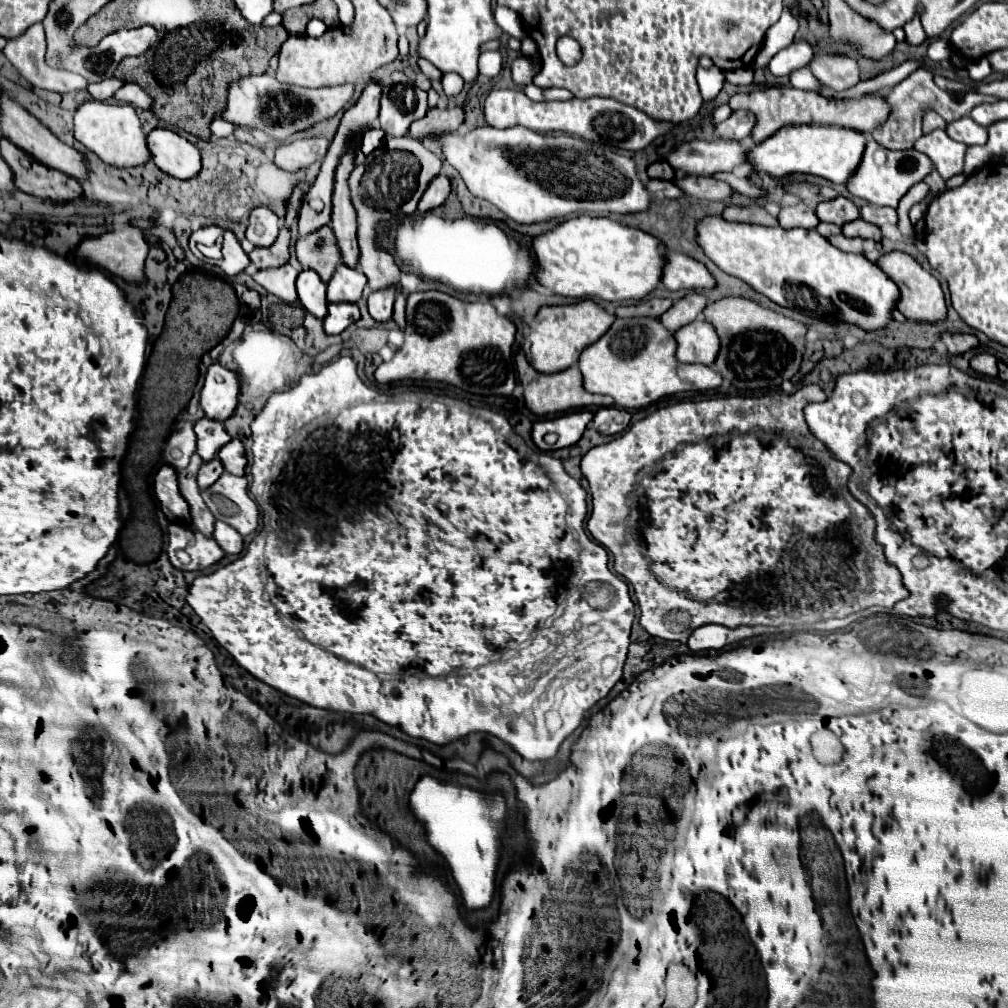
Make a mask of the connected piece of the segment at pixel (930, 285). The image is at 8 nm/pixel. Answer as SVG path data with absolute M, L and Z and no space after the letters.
M889 252L889 254L879 256L879 260L875 264L897 284L899 300L895 306L905 318L909 318L909 320L939 320L939 318L943 318L943 312L947 312L947 308L945 308L945 298L943 298L939 280L935 276L931 276L927 270L923 270L921 264L917 264L909 254Z

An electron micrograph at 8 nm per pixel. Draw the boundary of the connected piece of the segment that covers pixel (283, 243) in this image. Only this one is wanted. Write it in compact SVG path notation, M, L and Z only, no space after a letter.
M285 228L285 236L279 236L269 248L255 248L249 258L251 262L261 270L261 268L277 268L289 262L289 228Z

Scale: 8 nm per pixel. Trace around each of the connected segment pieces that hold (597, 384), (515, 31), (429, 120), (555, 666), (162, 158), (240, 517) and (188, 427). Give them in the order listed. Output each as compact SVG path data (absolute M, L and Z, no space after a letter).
M617 318L609 332L595 344L583 350L579 368L583 372L583 386L593 394L609 394L615 404L625 410L645 408L663 396L687 391L719 388L723 378L711 366L681 364L675 358L675 336L659 318Z
M497 6L497 8L495 8L495 20L497 20L497 24L503 28L503 32L507 32L509 36L519 38L519 40L527 38L527 32L525 32L525 28L523 28L517 12L513 12L511 8Z
M453 106L443 110L431 108L427 116L411 124L411 136L423 140L423 136L431 136L431 132L455 132L463 124L463 116L465 116L463 106Z
M341 356L335 362L323 366L319 372L301 376L299 384L287 392L271 394L265 408L251 424L253 488L269 481L265 486L267 492L263 500L267 530L259 532L265 533L265 536L258 534L248 546L245 556L237 558L235 562L217 568L213 574L197 576L189 586L187 604L195 610L203 624L211 630L213 638L237 660L241 668L245 668L261 682L273 686L275 690L285 692L293 698L297 696L297 700L309 706L349 714L371 714L389 726L393 726L391 722L403 722L401 730L411 738L423 738L437 746L451 744L475 732L485 732L509 744L519 756L529 762L551 760L557 754L561 742L581 724L583 714L597 700L605 698L621 678L621 670L627 658L629 632L635 618L635 604L629 598L627 584L607 568L607 550L601 544L593 542L583 530L587 494L579 482L575 482L565 472L559 459L539 450L535 453L535 449L514 432L507 415L500 409L489 405L472 406L463 399L436 395L426 388L423 388L423 396L415 395L415 400L373 400L377 400L377 394L369 390L357 376L357 362L351 356Z
M153 128L147 132L147 148L159 170L179 180L189 180L201 170L199 150L167 128Z
M223 472L213 486L201 490L201 496L217 520L227 522L241 536L255 532L259 508L247 494L245 476L233 476L229 472Z
M179 420L165 442L163 458L175 470L183 470L189 464L191 454L195 452L195 432L191 420Z

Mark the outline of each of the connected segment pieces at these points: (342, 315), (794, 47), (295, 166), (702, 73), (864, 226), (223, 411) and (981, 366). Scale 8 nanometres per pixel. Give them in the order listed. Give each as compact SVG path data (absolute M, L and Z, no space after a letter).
M341 302L341 304L329 304L329 312L323 318L323 324L325 324L327 334L341 334L349 324L357 320L359 320L357 304Z
M805 40L791 42L787 48L776 53L769 61L769 70L775 76L787 76L793 70L803 68L813 58L813 46Z
M307 138L307 140L295 140L291 144L283 144L275 150L275 164L281 170L301 170L307 168L309 164L313 164L317 160L317 142L315 138Z
M697 66L697 82L699 82L699 88L701 88L703 100L713 100L719 94L719 90L723 88L725 72L717 66L711 66L711 68Z
M861 218L843 224L843 234L845 236L859 236L859 238L871 238L875 242L881 242L881 230L875 224L869 224Z
M221 364L209 366L201 388L201 408L205 410L205 416L213 420L227 420L237 406L237 396L237 376Z
M977 354L971 358L971 368L985 376L997 376L997 360L991 354Z

